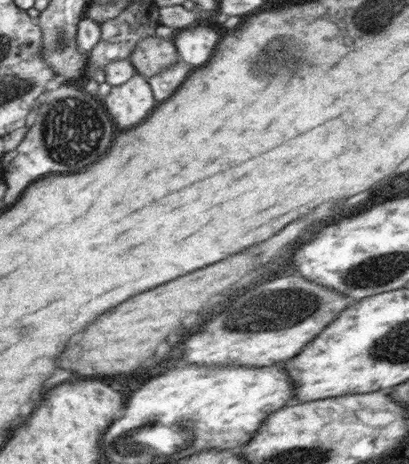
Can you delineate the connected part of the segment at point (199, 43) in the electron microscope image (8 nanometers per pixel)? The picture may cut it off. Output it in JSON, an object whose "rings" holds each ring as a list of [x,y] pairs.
{"rings":[[[190,25],[186,30],[176,31],[172,42],[175,44],[178,60],[185,61],[192,69],[206,65],[216,43],[218,33],[202,25]]]}

